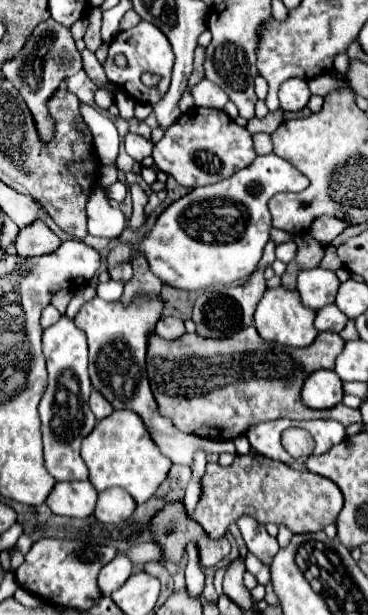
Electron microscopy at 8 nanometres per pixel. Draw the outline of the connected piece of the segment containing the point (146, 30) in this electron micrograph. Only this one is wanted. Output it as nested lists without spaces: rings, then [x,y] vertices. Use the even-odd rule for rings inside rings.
[[[140,22],[138,26],[126,30],[126,32],[120,32],[112,44],[110,44],[110,52],[108,52],[108,58],[104,62],[104,72],[106,72],[106,78],[110,82],[114,82],[120,90],[128,92],[134,100],[138,102],[144,102],[144,104],[156,104],[164,92],[168,92],[168,80],[172,76],[172,66],[174,66],[174,52],[172,52],[172,46],[168,44],[168,38],[154,26],[154,24],[148,24],[148,22]],[[116,54],[124,54],[126,56],[126,62],[128,66],[126,68],[120,68],[116,66],[114,58]],[[144,72],[150,72],[150,74],[158,74],[162,80],[156,84],[156,86],[144,86],[140,82],[140,76]]]

